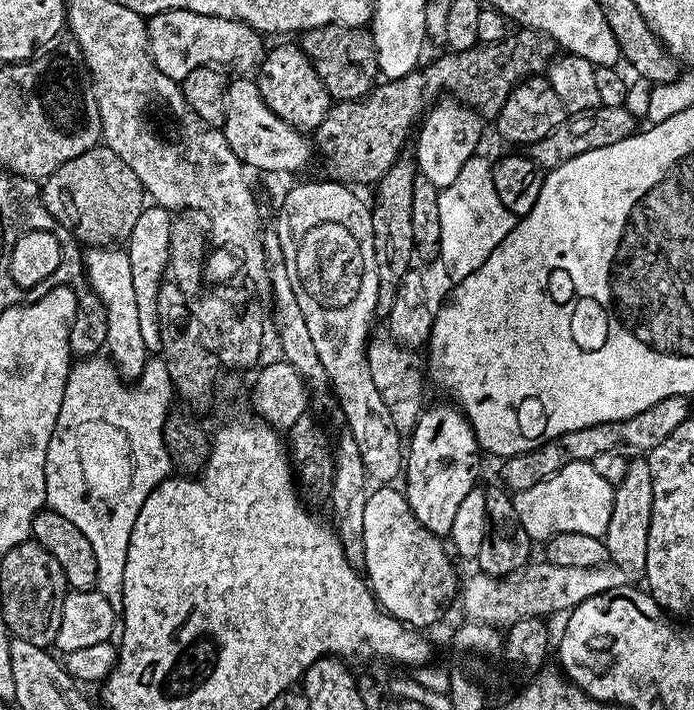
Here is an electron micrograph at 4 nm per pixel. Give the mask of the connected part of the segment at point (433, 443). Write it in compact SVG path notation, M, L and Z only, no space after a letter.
M455 406L425 407L413 426L406 444L406 463L402 473L402 491L414 518L428 531L447 537L454 526L458 506L470 490L477 487L482 449L468 417Z

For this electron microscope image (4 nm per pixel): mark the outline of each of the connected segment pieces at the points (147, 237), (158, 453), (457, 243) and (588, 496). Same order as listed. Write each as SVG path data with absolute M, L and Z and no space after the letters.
M145 206L138 214L138 223L126 241L126 251L130 258L130 274L134 277L134 298L138 302L138 323L142 329L142 342L150 350L160 347L160 283L166 280L168 255L170 254L170 230L174 216L166 208Z
M97 354L73 363L72 371L68 373L66 382L66 394L62 398L62 410L58 410L58 422L54 422L54 430L50 438L50 446L46 450L46 504L51 511L62 514L62 518L74 522L82 534L94 546L94 558L98 558L98 582L95 591L101 592L110 602L110 606L120 610L124 607L124 579L126 578L126 550L130 546L130 534L134 530L134 522L138 522L138 510L142 510L142 502L164 480L169 479L173 471L170 458L167 456L166 446L163 444L163 426L167 422L168 413L174 404L174 389L170 382L170 374L166 370L163 359L149 359L140 375L140 379L128 383L124 377L116 371L111 359Z
M483 155L469 158L466 166L458 170L458 178L450 186L440 189L438 198L438 215L442 222L442 242L440 243L439 263L444 263L444 272L452 282L466 278L510 234L516 225L517 217L512 215L502 201L498 199L498 190L494 190L492 164L484 161Z
M570 460L538 486L515 493L514 510L518 510L522 527L534 542L547 542L550 537L567 532L603 538L614 510L614 485L602 478L589 461Z

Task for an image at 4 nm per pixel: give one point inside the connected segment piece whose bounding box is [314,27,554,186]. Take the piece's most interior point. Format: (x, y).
(360, 140)

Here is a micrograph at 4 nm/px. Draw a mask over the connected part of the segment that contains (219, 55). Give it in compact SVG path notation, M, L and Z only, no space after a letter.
M190 10L159 12L147 21L148 53L152 60L166 74L166 78L181 81L191 70L209 66L230 64L244 72L259 67L266 54L263 35L236 19L218 18L214 15L195 14Z

